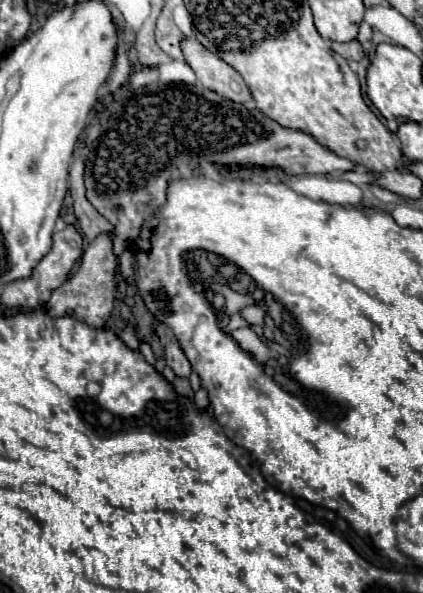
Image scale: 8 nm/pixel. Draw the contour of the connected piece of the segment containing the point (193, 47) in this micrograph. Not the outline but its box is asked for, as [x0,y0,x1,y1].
[180,37,252,103]

